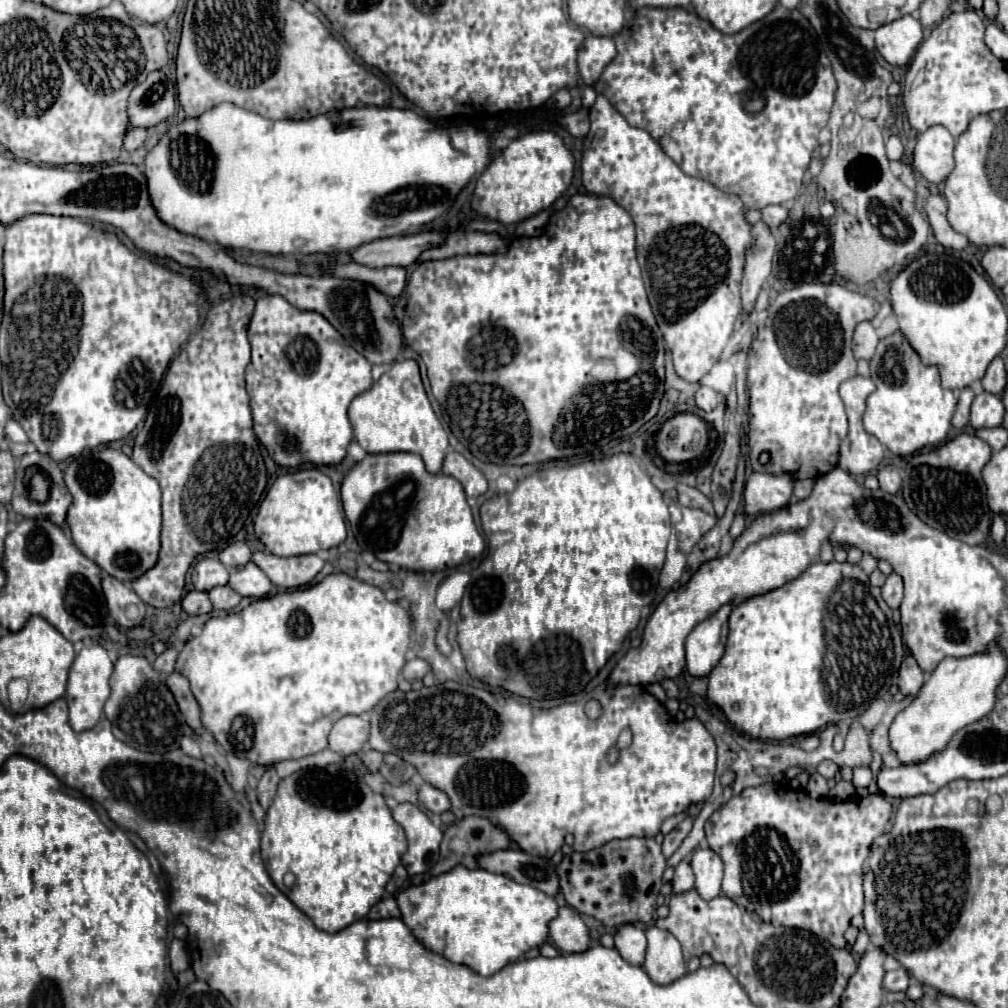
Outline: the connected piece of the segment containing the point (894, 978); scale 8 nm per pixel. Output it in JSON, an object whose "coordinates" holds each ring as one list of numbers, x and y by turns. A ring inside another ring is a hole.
{"coordinates":[[903,967,885,973,883,977,883,989,885,991,905,991,909,987,909,975]]}

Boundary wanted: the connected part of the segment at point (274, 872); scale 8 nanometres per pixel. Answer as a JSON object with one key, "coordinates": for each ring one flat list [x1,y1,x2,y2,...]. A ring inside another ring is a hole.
{"coordinates":[[339,765,309,769,285,777,267,811,261,835,261,857,273,883,315,923,315,927,327,933,337,933,367,917,369,909,383,897,385,885,401,863,405,851,405,833,393,821,383,795,373,793,363,779],[285,873,295,875,293,887,285,887]]}

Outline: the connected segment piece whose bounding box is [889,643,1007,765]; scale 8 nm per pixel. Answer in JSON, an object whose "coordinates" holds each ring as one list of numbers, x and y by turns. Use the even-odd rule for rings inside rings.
{"coordinates":[[997,643,991,645,991,649,983,655,971,655,967,659,943,659,911,705,907,705,891,723,889,741,897,759,903,765,913,765,939,751,945,751,959,729,979,721,991,711,997,701,995,689,1003,681,1005,673,1007,657,1003,651,999,651]]}

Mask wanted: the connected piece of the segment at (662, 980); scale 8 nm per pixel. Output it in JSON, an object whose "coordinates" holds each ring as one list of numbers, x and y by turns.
{"coordinates":[[647,929,647,959,645,973,657,985,669,985,687,973,679,941,665,929]]}

